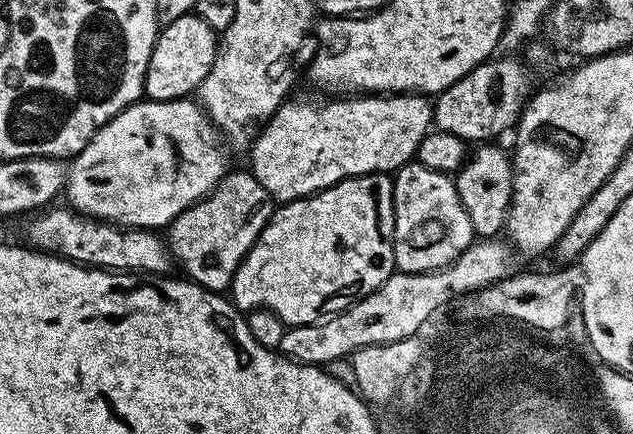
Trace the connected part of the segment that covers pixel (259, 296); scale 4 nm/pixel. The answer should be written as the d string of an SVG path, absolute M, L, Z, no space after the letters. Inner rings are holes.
M390 174L358 175L337 185L276 206L271 220L261 229L253 249L241 261L229 288L229 298L238 311L271 311L287 327L320 322L325 312L350 307L356 299L373 293L396 270L395 202Z

